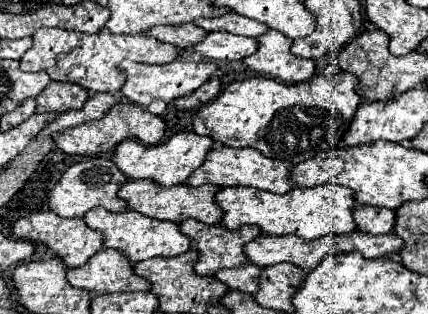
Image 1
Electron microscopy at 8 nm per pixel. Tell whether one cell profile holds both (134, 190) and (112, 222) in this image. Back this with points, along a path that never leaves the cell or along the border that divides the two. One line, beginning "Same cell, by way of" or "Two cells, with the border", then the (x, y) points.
Two cells, with the border (128, 210), (144, 213), (145, 215), (147, 215), (147, 217), (154, 217), (155, 219), (160, 219), (161, 221), (174, 221), (176, 224), (179, 224)

